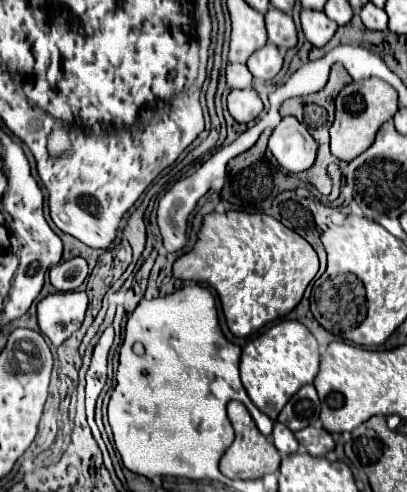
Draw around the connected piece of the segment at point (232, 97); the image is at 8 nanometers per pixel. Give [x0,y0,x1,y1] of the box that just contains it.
[227,89,263,123]

